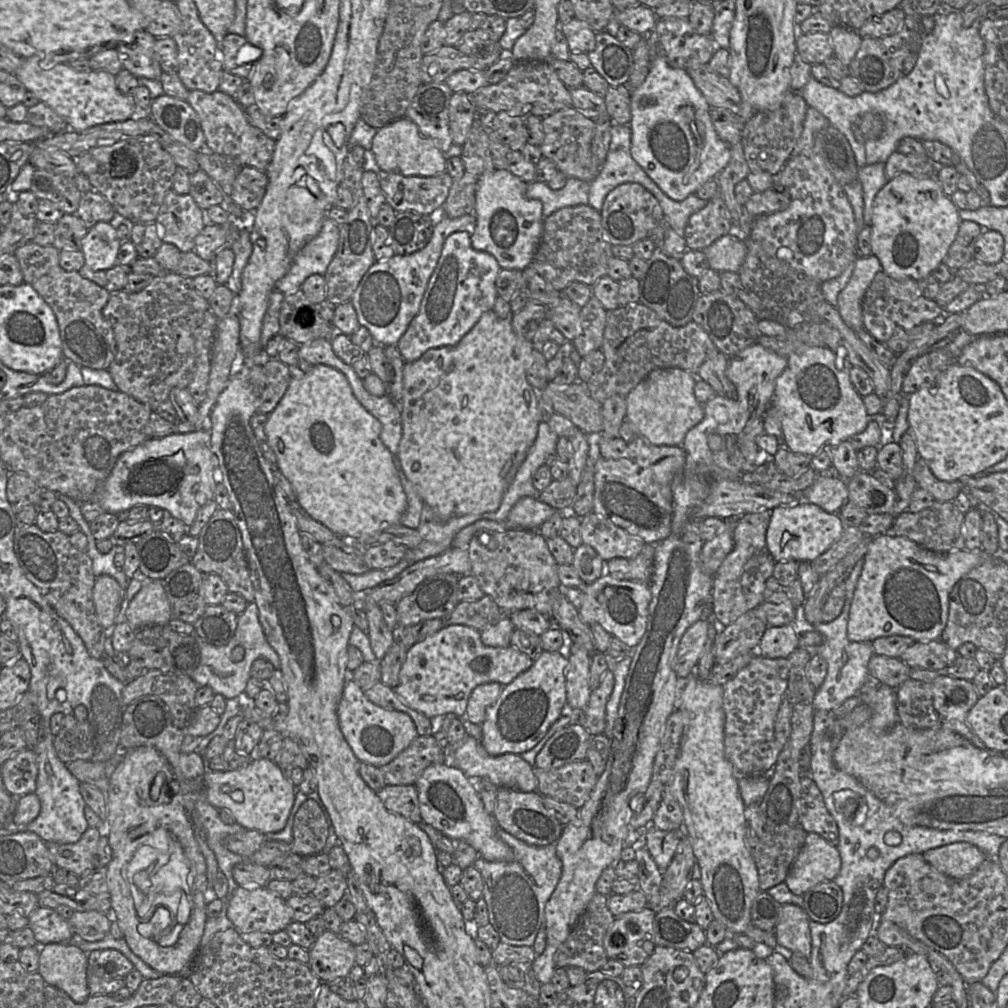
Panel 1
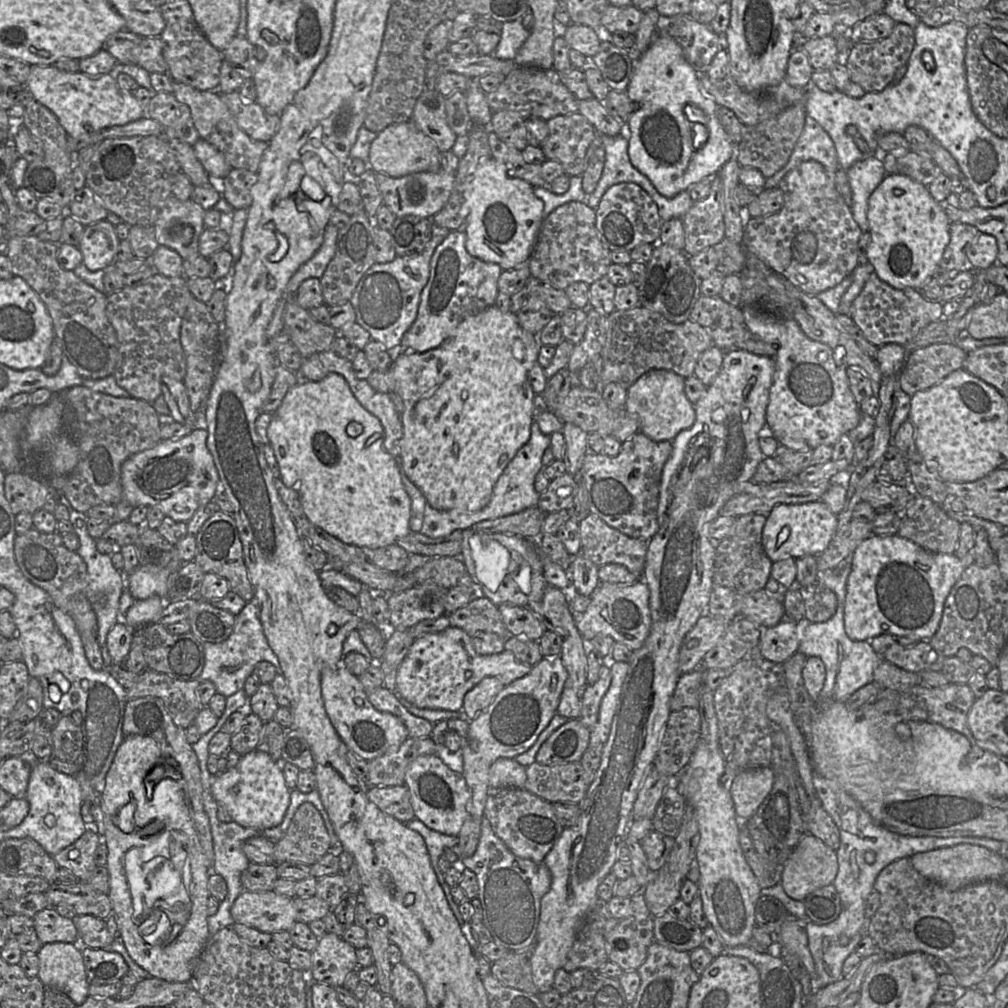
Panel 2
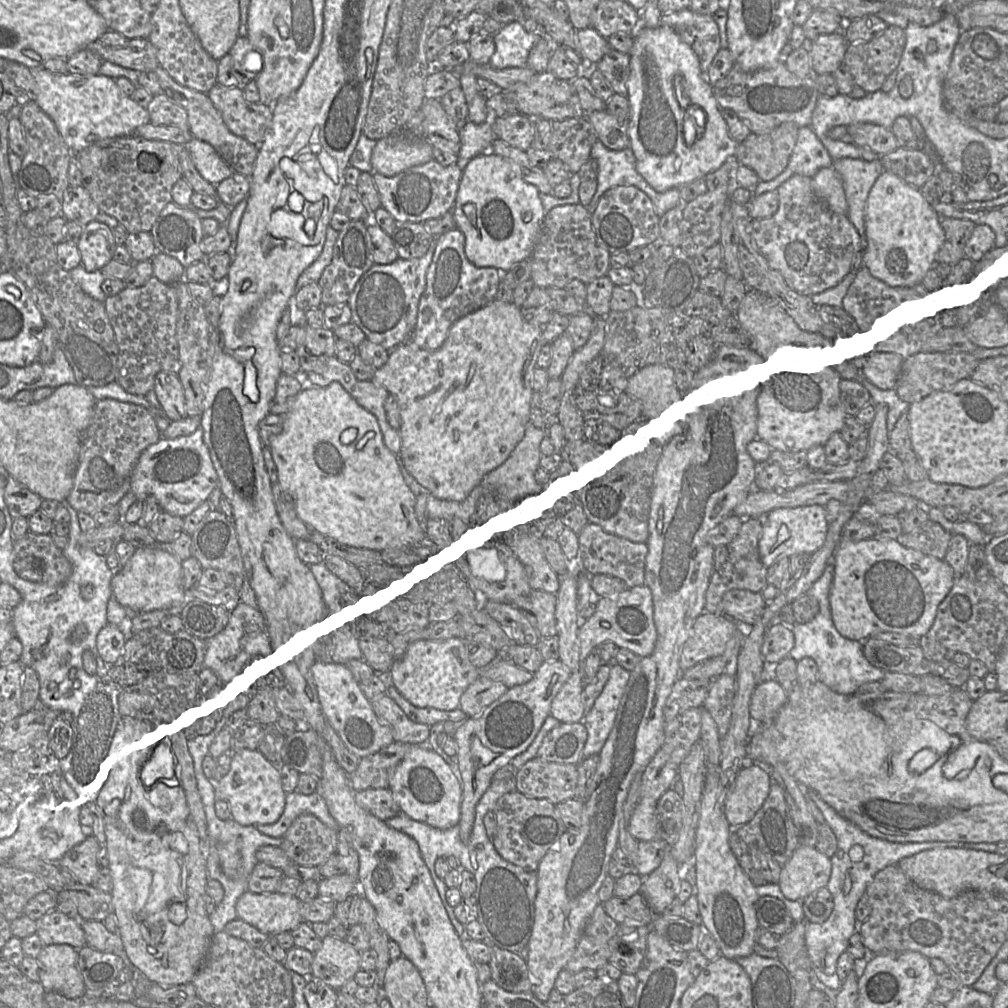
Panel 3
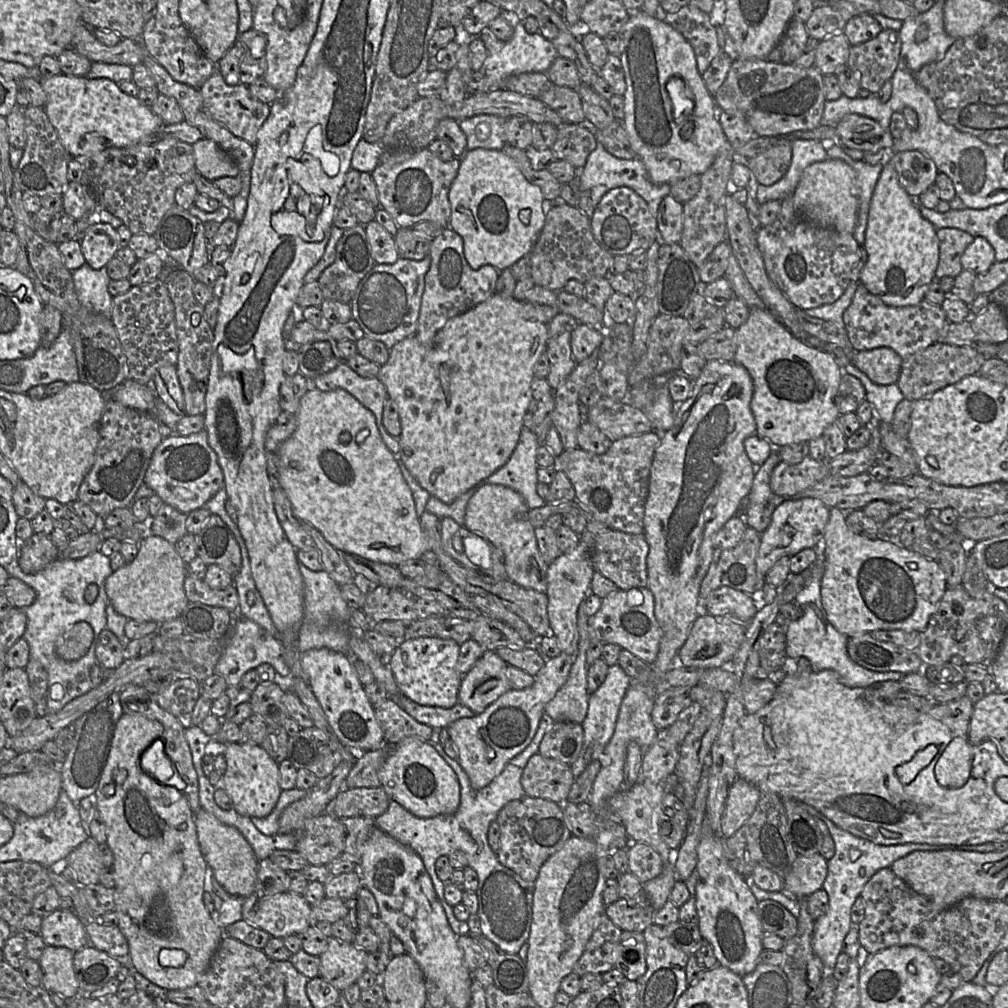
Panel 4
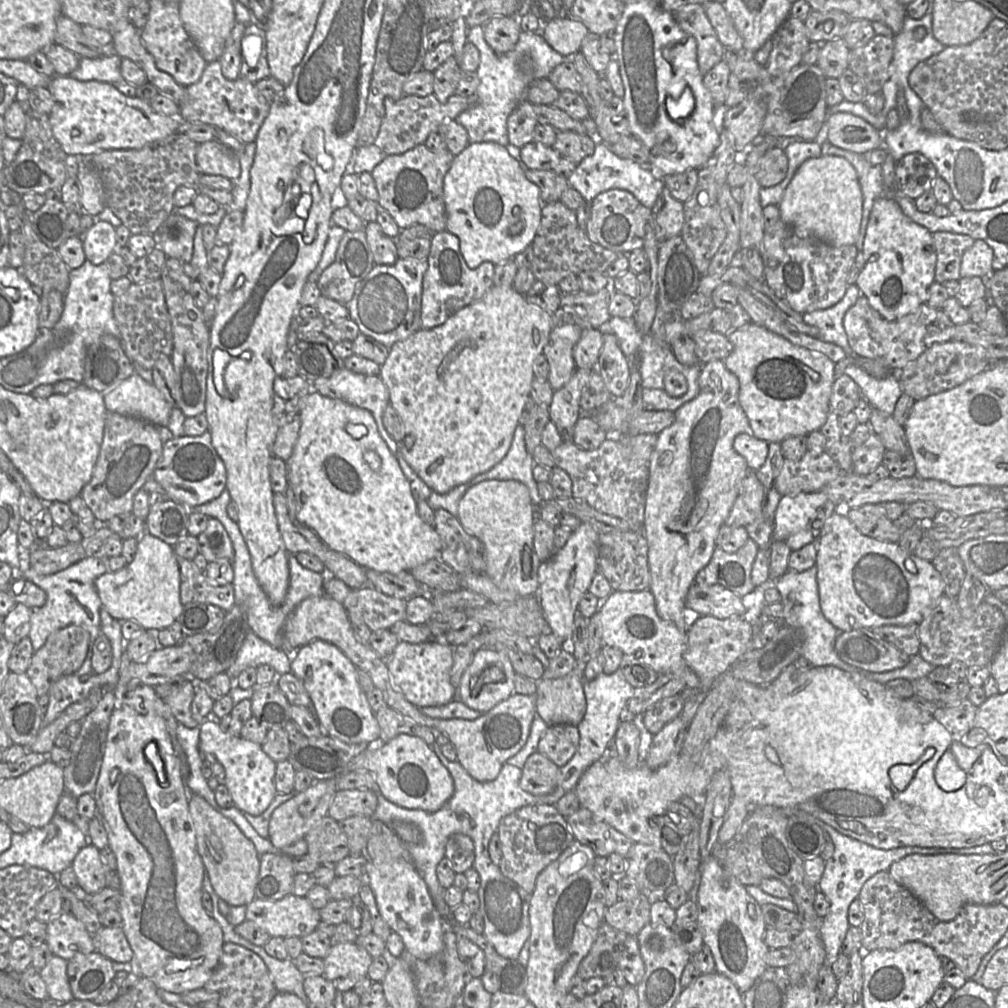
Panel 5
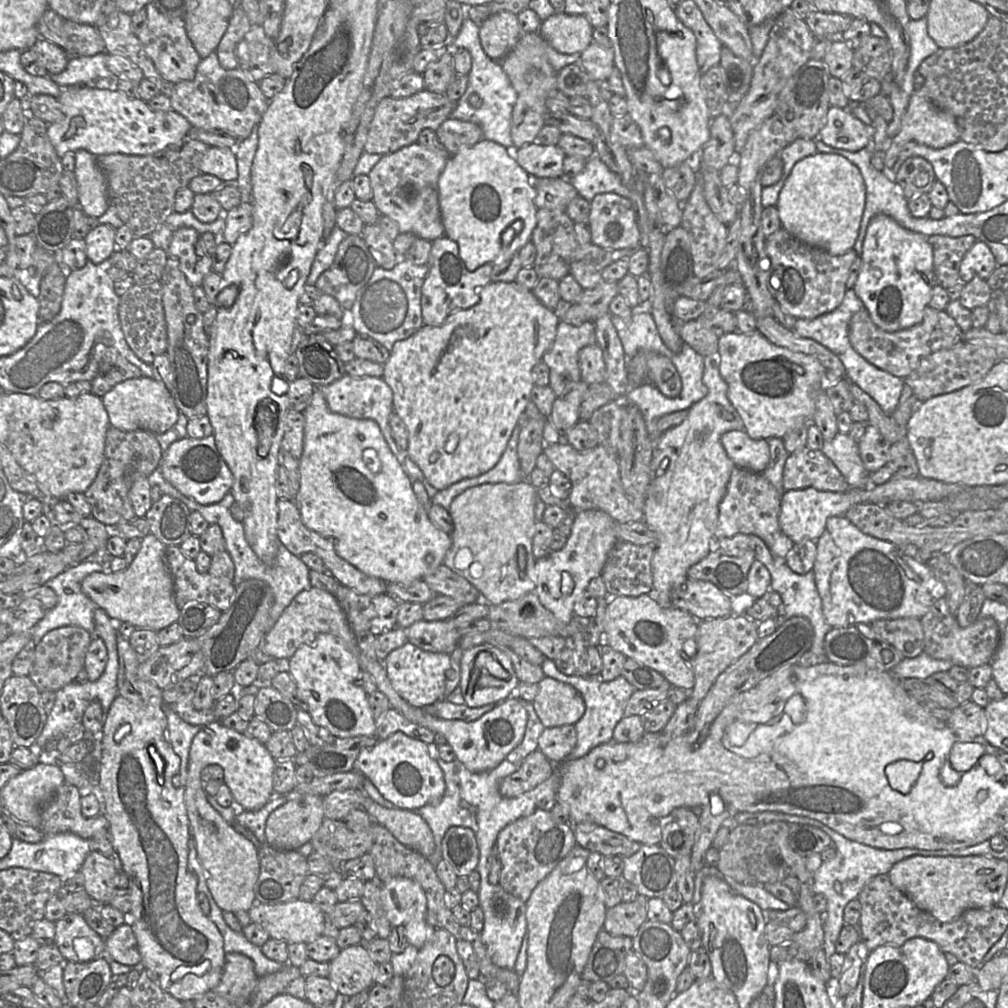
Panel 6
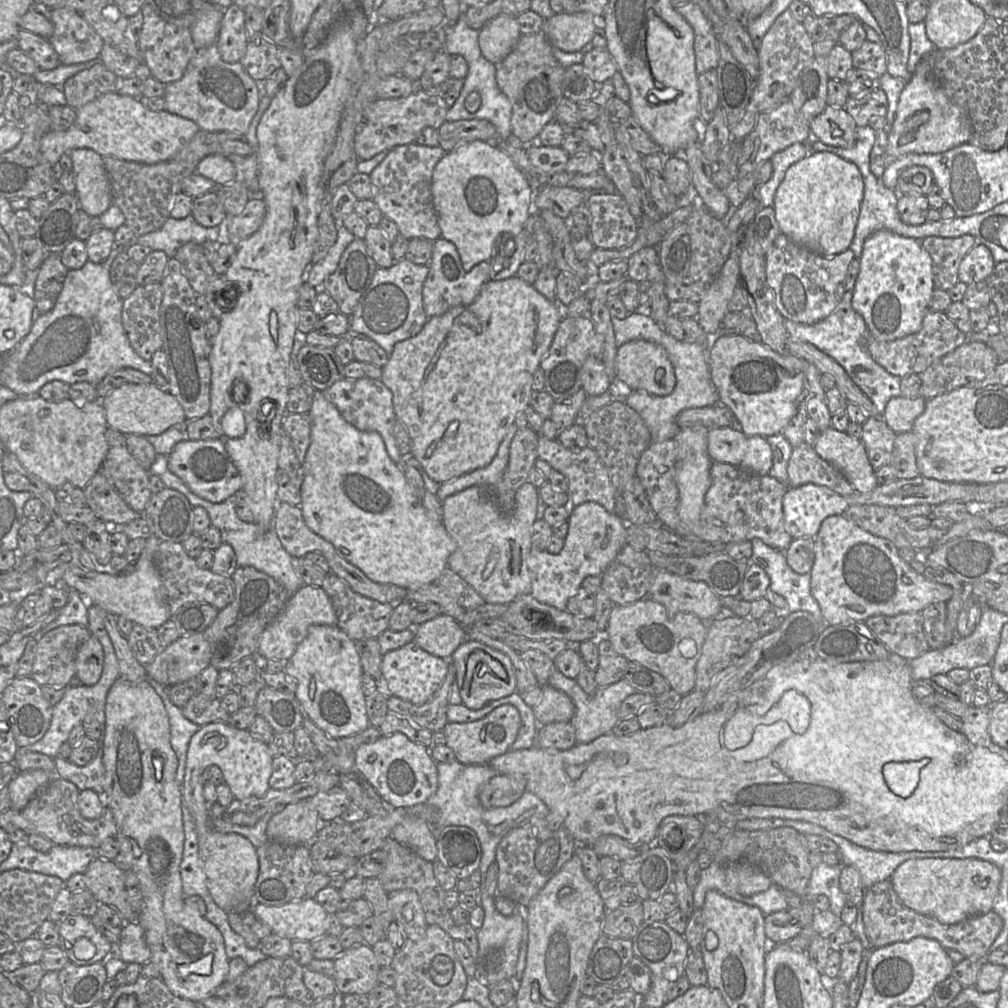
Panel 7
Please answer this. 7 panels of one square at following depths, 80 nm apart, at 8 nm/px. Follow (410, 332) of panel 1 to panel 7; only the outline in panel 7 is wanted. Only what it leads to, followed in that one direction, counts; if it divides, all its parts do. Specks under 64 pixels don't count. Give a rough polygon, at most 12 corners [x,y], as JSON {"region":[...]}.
{"region":[[433,242],[422,289],[429,318],[474,302],[490,261],[463,268],[456,246]]}

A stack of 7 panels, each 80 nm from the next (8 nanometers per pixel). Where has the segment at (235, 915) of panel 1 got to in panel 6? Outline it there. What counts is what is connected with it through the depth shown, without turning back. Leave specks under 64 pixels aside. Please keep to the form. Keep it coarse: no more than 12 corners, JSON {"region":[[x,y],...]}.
{"region":[[312,901],[256,903],[248,913],[273,939],[308,944],[326,914]]}

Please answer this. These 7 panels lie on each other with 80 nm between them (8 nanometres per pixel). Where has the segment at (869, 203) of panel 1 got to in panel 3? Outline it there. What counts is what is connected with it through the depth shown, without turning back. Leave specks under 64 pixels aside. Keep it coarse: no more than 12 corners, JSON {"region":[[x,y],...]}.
{"region":[[834,160],[848,217],[866,237],[870,191],[885,170],[881,160]]}

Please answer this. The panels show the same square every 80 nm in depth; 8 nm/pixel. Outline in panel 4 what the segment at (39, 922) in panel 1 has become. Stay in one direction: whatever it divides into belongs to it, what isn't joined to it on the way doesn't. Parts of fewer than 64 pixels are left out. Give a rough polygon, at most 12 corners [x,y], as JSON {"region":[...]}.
{"region":[[73,911],[42,918],[47,946],[77,952],[89,945],[85,925]]}

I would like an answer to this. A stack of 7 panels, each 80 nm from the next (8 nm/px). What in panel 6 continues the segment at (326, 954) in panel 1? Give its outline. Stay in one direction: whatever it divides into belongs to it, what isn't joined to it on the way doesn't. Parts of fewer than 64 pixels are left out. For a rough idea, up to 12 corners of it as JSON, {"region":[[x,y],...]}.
{"region":[[365,943],[330,962],[328,978],[349,998],[375,983]]}

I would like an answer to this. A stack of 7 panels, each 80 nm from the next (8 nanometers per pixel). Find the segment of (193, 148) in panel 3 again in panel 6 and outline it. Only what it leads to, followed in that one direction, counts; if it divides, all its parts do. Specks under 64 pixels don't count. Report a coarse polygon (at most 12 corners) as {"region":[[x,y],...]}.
{"region":[[210,146],[200,171],[222,181],[236,180],[234,149]]}

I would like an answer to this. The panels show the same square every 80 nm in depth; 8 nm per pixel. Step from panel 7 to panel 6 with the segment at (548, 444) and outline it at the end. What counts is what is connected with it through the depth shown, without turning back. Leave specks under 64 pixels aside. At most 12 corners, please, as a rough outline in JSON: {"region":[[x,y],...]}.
{"region":[[562,441],[542,452],[571,481],[570,511],[643,521],[622,486],[618,457]]}

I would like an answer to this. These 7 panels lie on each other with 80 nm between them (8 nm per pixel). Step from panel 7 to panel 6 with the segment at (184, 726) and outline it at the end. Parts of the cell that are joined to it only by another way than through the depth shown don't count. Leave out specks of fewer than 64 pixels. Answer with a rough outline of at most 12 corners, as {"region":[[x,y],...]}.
{"region":[[166,702],[168,740],[185,787],[191,743],[203,725],[185,722]]}

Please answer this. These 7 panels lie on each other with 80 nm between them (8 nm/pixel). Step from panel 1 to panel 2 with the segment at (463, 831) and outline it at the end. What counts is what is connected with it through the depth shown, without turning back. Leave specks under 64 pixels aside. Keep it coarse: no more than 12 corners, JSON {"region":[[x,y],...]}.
{"region":[[438,755],[408,766],[415,818],[458,836],[470,799]]}

